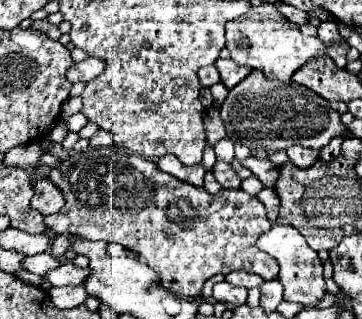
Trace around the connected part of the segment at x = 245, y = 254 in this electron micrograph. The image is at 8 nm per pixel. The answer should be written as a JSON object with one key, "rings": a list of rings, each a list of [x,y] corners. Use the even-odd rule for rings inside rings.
{"rings":[[[113,146],[107,148],[87,148],[83,152],[71,154],[63,160],[61,168],[53,168],[49,178],[63,192],[65,206],[61,212],[45,218],[45,224],[55,234],[79,234],[87,240],[119,242],[123,248],[139,254],[147,264],[161,274],[161,284],[169,292],[189,298],[199,298],[203,284],[217,276],[229,274],[231,270],[247,270],[259,274],[263,280],[273,280],[279,272],[277,260],[261,252],[255,242],[271,228],[265,216],[265,206],[243,190],[221,190],[219,194],[209,194],[203,188],[185,184],[155,168],[153,160],[145,160],[137,154],[119,152]]]}

